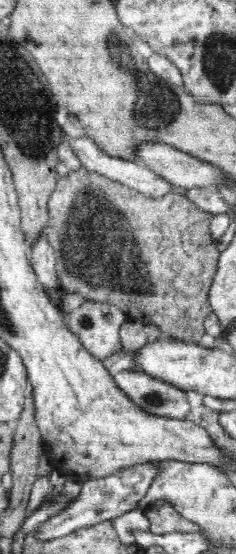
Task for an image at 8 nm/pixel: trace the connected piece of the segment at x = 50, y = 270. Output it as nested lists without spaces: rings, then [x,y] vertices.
[[[43,228],[43,233],[38,236],[40,236],[38,242],[30,250],[30,264],[44,289],[58,291],[60,285],[56,271],[54,249],[49,245],[45,228]]]

